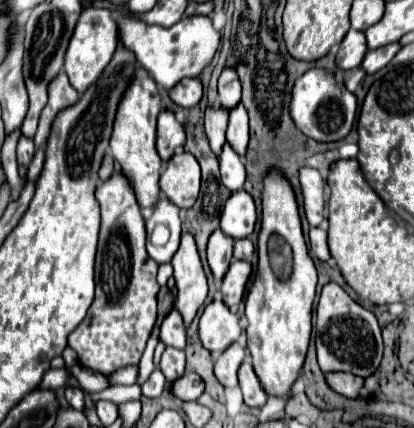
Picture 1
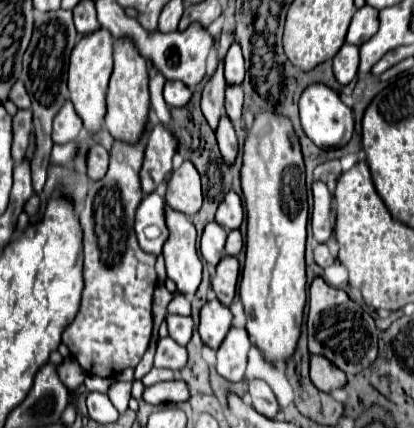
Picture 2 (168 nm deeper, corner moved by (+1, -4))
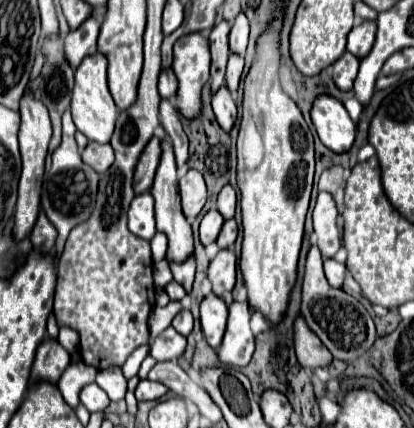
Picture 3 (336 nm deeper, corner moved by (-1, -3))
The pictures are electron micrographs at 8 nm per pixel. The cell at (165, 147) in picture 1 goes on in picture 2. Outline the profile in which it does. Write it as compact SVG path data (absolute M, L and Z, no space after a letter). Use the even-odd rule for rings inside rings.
M157 122L149 132L149 142L145 148L145 160L141 168L141 188L145 194L155 192L155 188L173 170L173 156L177 152L179 140Z

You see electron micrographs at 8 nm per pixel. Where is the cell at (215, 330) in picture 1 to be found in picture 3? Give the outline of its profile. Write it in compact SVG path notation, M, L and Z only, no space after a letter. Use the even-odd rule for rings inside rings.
M211 293L201 301L199 313L201 313L201 329L205 339L213 349L217 349L227 325L227 305L221 297Z

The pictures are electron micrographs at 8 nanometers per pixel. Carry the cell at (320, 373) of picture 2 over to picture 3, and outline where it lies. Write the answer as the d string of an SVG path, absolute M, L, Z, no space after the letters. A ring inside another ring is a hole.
M299 315L293 321L293 343L295 343L295 355L297 361L307 369L313 371L315 367L329 365L333 355L323 347L321 339L307 327L303 315Z

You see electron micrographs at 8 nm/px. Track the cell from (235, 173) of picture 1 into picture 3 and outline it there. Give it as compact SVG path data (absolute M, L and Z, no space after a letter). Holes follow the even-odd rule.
M227 85L219 87L219 91L213 95L213 111L219 119L219 125L225 129L225 131L231 131L233 127L233 121L237 117L237 107L235 107L235 101L233 101L233 95L231 91L227 89Z

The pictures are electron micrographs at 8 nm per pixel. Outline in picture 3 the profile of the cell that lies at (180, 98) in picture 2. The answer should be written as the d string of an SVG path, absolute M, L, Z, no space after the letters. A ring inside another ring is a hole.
M163 69L159 73L159 95L163 99L171 99L175 97L175 91L177 91L177 77L173 73L173 69Z

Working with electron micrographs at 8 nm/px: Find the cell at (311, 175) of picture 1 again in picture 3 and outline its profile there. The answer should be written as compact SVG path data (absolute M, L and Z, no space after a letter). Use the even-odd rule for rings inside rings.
M319 193L317 205L313 209L313 229L317 235L317 245L321 255L335 257L339 251L339 231L337 231L337 207L329 193Z

